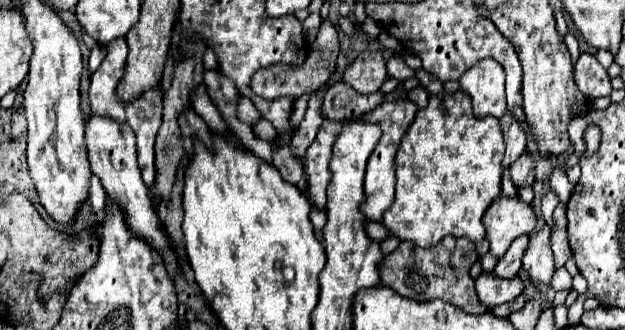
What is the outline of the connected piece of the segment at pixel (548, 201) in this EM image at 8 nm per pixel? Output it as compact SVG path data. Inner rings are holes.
M550 189L542 199L541 211L545 221L548 221L550 227L554 225L552 215L559 202L560 200L553 189Z

